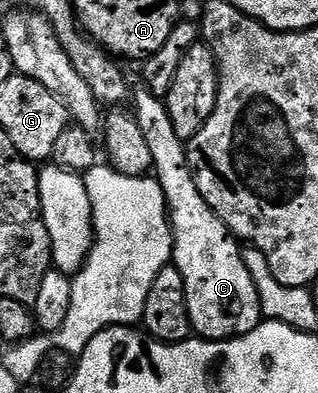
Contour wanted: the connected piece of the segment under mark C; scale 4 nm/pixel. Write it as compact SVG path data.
M141 85L131 95L131 107L139 121L139 129L143 129L143 138L151 145L153 171L158 185L163 189L165 206L169 209L169 221L173 228L173 257L172 266L183 273L183 285L187 293L187 313L194 332L200 338L210 341L224 341L236 339L239 335L246 335L256 329L263 316L259 293L255 289L255 281L251 281L251 273L247 269L243 258L243 247L235 238L229 226L221 220L203 201L203 193L199 193L199 185L195 185L193 171L189 167L189 152L186 144L175 133L175 125L171 125L171 113L165 108L165 100L160 95L149 91Z

